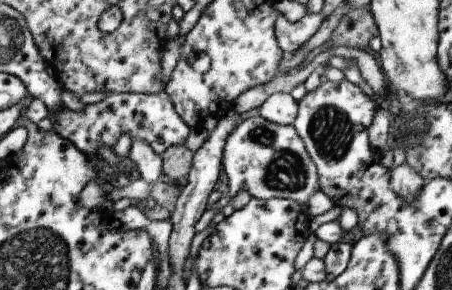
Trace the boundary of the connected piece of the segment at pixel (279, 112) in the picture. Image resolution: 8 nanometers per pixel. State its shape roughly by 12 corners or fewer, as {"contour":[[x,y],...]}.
{"contour":[[274,92],[259,115],[279,126],[293,125],[298,102]]}

